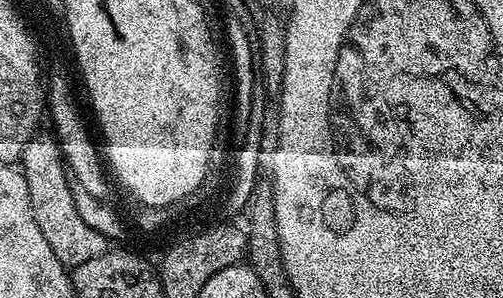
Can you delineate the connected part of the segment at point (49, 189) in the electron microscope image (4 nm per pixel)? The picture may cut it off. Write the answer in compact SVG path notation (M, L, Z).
M36 134L32 137L20 161L20 171L28 184L28 198L32 206L32 214L36 218L36 226L40 226L44 238L48 238L48 246L52 246L52 254L56 254L56 258L60 258L62 264L67 266L83 264L88 262L88 258L96 258L101 252L107 251L108 240L96 230L92 230L92 226L88 226L84 218L80 218L80 210L76 210L76 202L72 198L70 189L71 177L66 176L66 164L62 161L63 149L53 135L50 135L51 137L42 135Z

